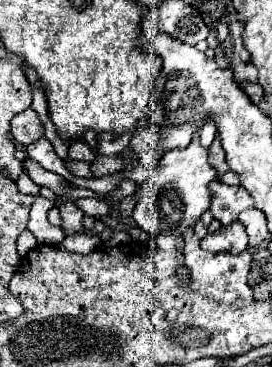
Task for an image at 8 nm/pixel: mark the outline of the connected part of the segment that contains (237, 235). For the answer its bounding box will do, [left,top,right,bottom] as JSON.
[201,221,247,253]

